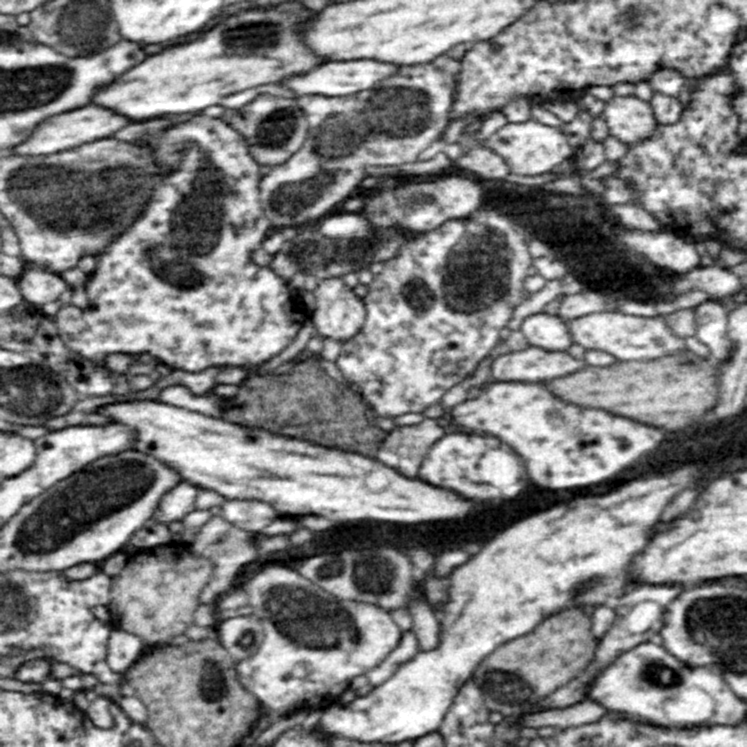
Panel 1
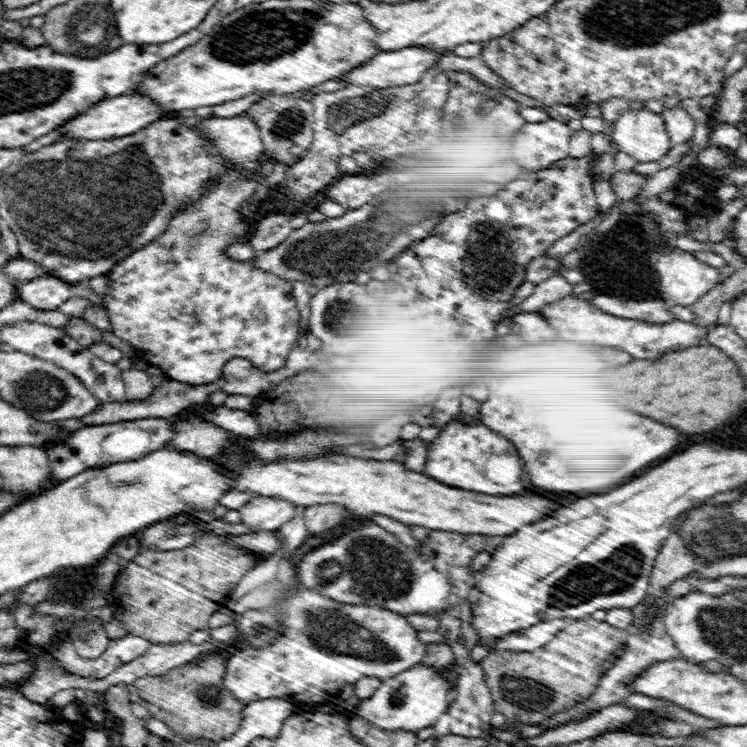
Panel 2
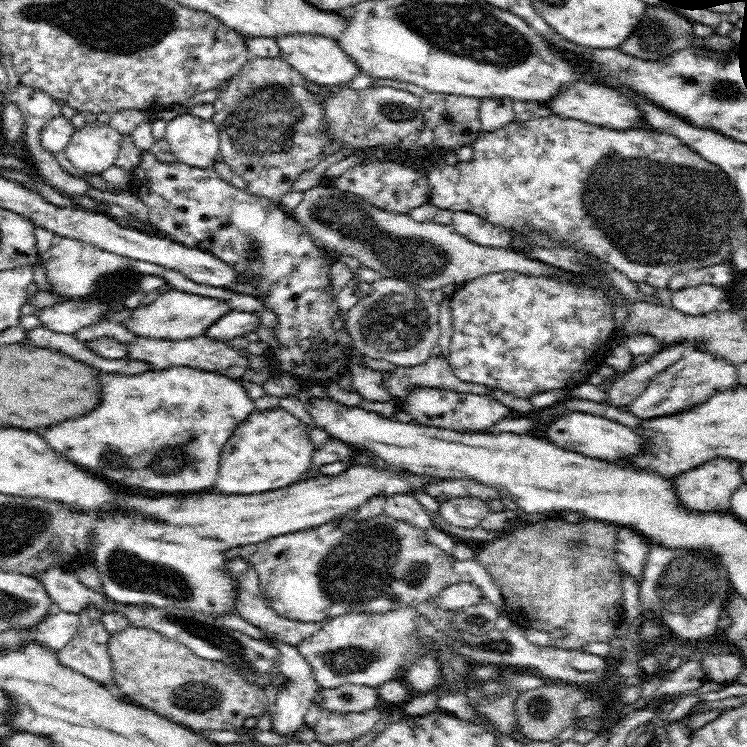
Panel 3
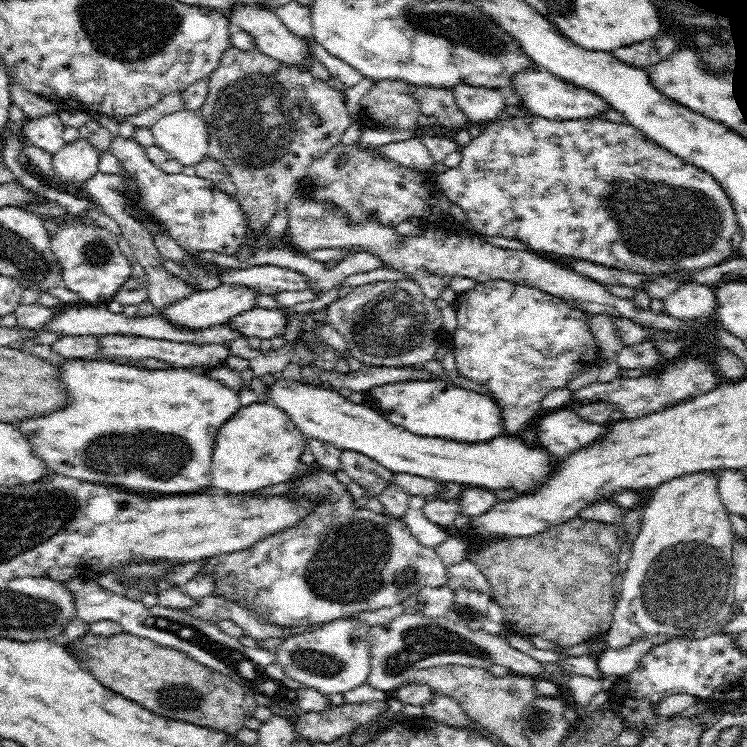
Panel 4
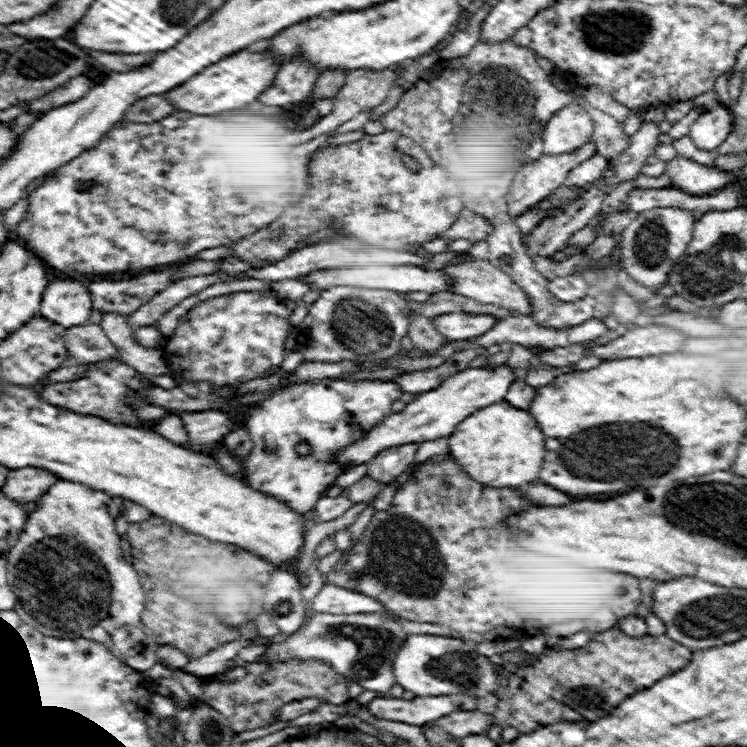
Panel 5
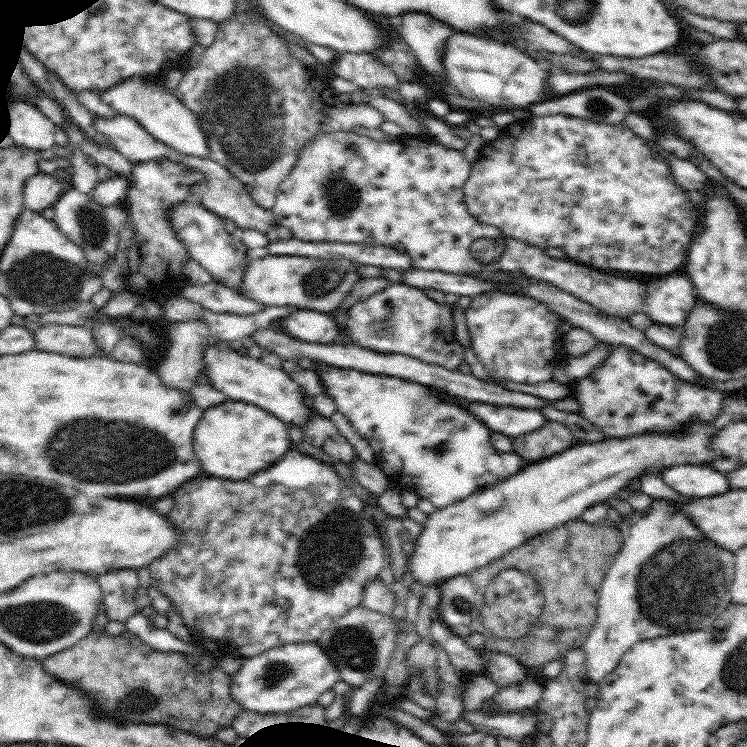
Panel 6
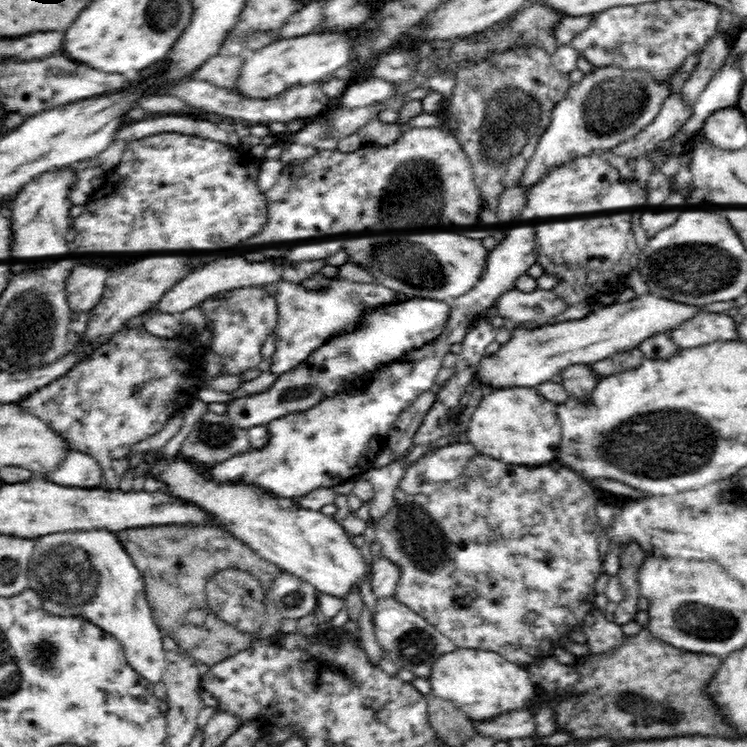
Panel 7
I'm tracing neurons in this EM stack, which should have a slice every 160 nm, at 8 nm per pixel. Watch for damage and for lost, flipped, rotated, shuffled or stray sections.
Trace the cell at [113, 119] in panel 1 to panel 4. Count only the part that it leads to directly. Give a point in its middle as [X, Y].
[544, 95]

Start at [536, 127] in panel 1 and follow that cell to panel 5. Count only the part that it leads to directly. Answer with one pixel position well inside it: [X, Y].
[570, 129]

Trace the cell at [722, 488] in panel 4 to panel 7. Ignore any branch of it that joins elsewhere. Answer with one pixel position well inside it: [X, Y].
[81, 470]

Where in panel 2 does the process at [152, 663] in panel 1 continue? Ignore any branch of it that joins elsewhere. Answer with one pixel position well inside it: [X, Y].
[193, 701]

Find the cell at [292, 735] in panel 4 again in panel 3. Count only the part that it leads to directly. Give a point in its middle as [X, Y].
[288, 714]

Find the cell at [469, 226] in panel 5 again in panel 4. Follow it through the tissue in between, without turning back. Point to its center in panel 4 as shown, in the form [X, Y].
[434, 256]

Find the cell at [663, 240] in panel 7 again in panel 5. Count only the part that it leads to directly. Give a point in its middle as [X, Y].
[710, 273]

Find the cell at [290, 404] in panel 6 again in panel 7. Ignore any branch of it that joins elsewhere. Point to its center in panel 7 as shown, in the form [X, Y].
[532, 357]

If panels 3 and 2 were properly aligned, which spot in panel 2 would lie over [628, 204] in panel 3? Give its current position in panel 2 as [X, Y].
[118, 204]

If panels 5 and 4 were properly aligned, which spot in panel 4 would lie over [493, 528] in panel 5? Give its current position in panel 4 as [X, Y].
[253, 528]

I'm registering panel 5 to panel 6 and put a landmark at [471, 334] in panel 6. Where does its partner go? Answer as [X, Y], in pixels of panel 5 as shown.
[275, 334]

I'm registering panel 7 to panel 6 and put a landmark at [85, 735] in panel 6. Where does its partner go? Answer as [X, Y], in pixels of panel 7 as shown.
[661, 732]

